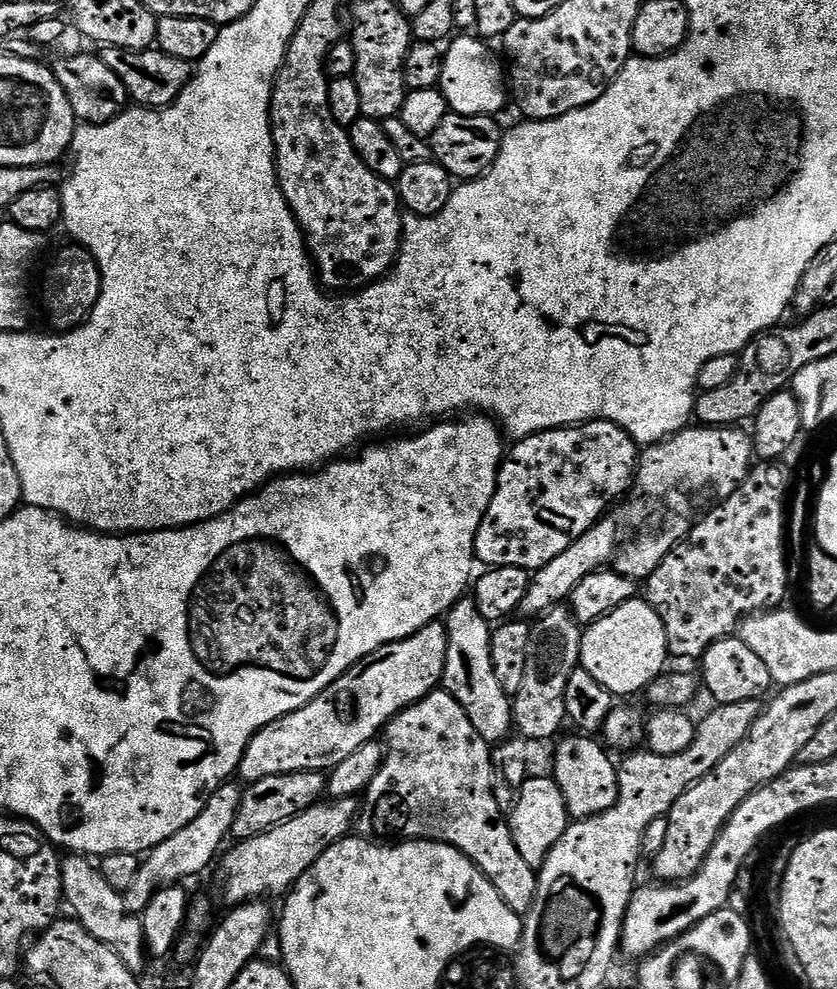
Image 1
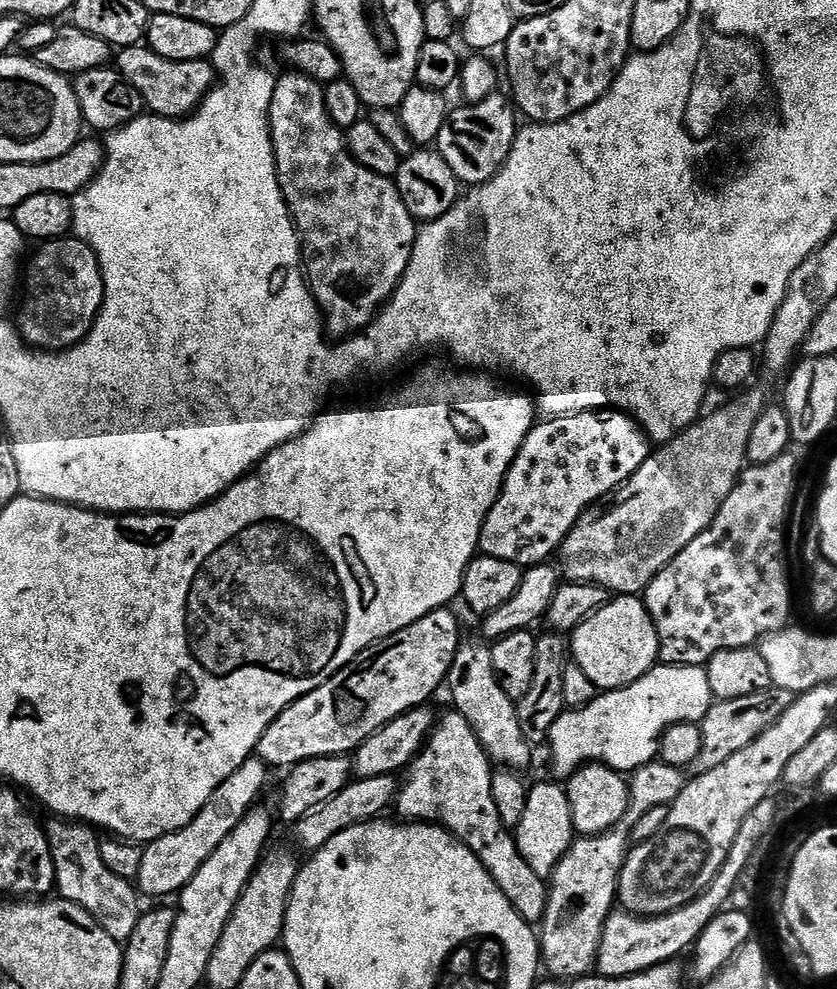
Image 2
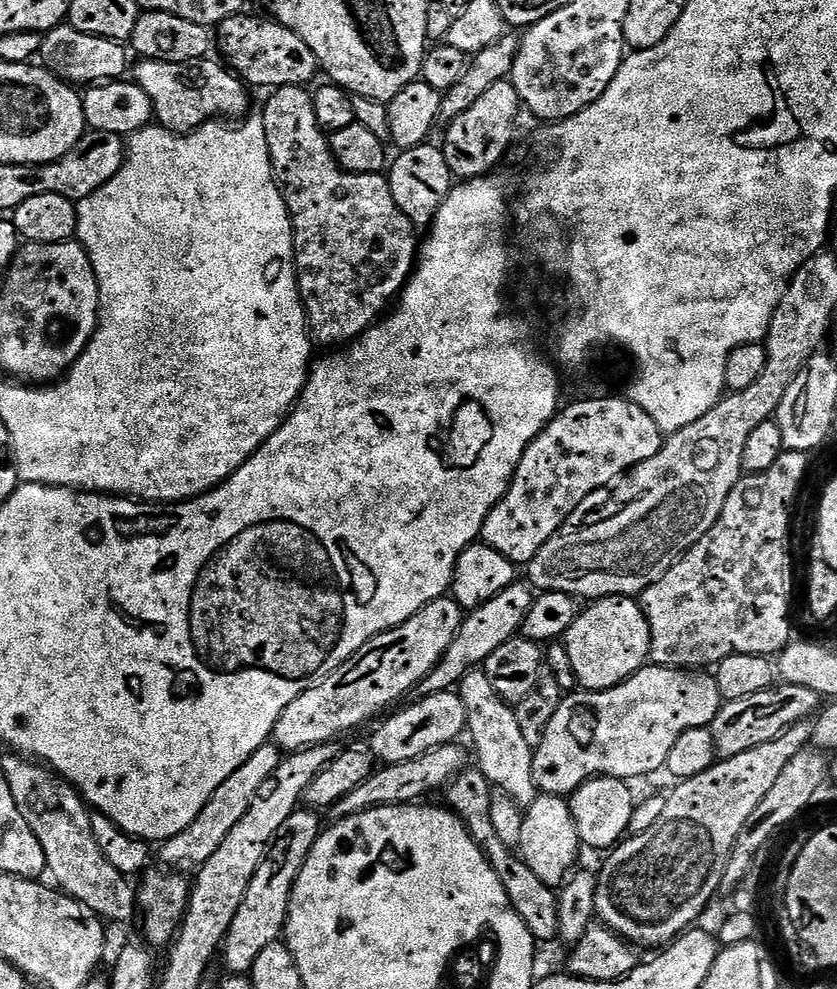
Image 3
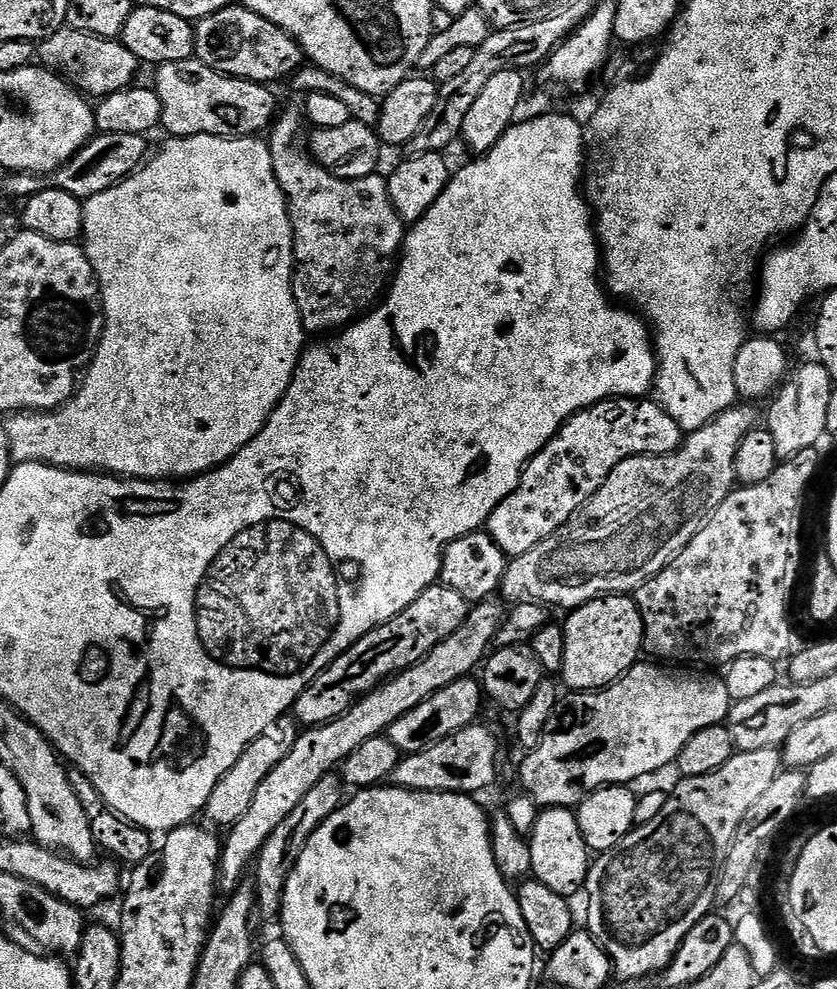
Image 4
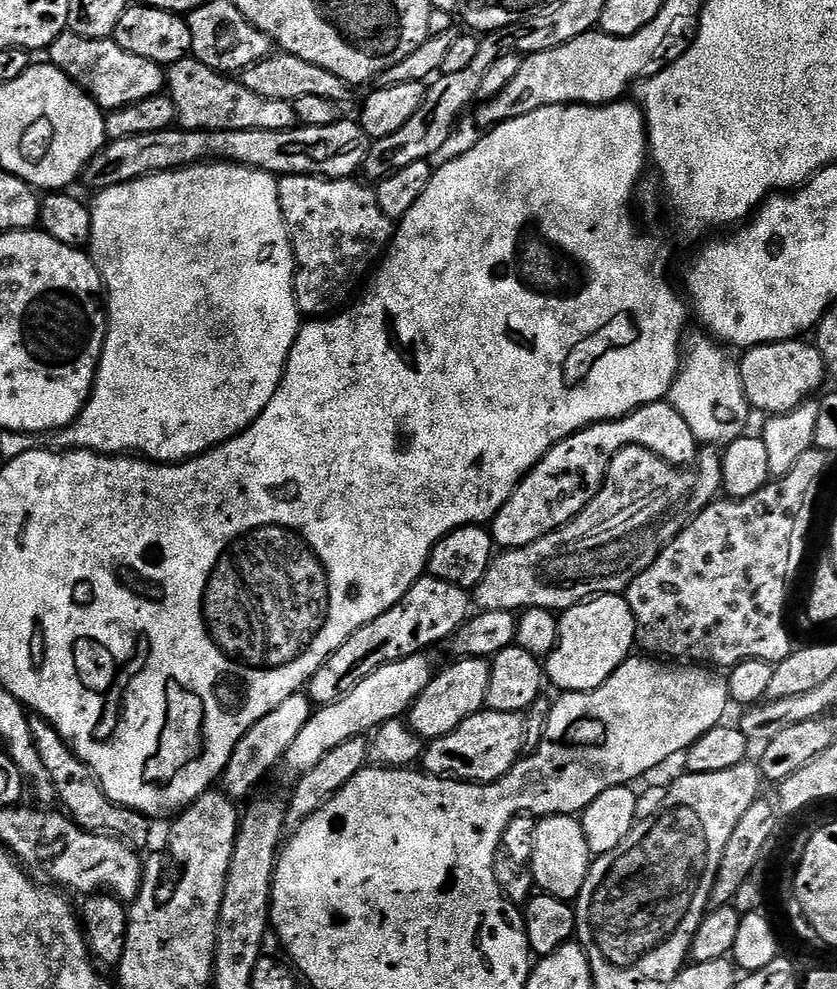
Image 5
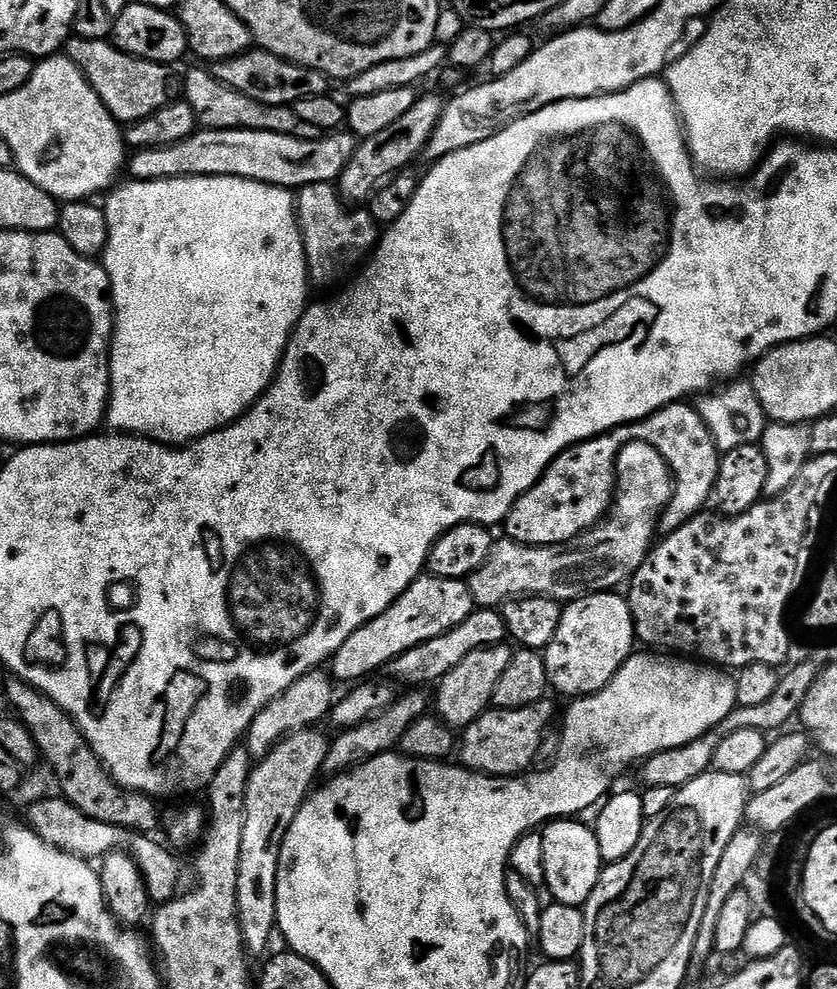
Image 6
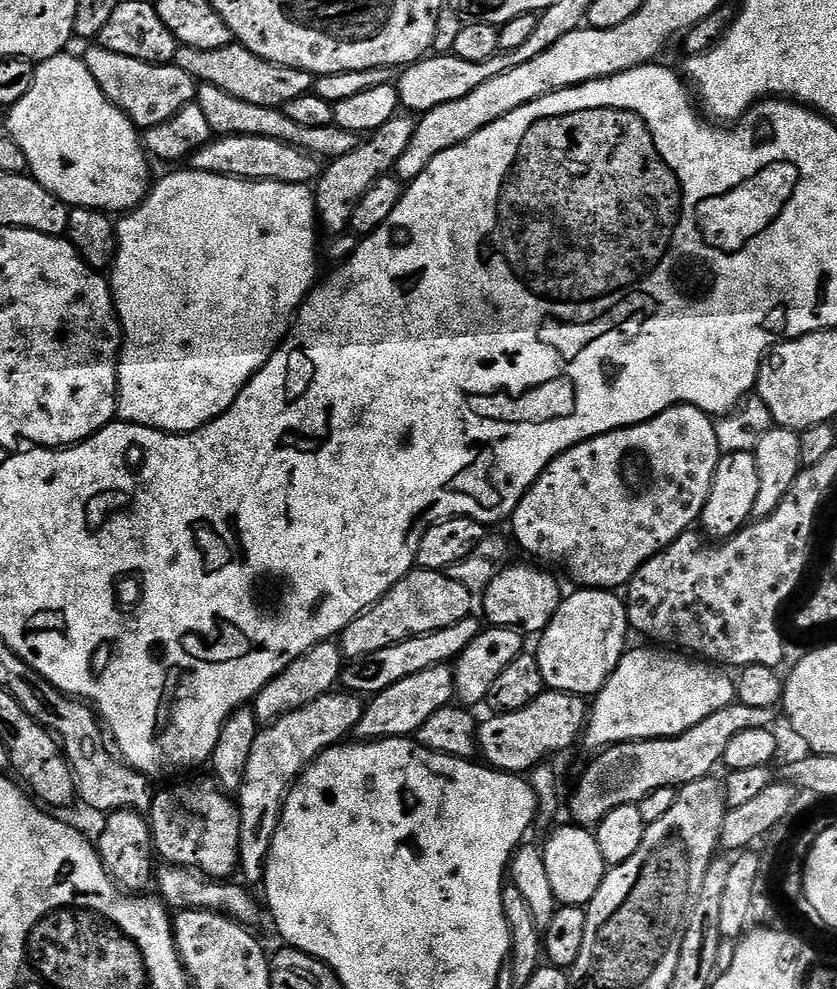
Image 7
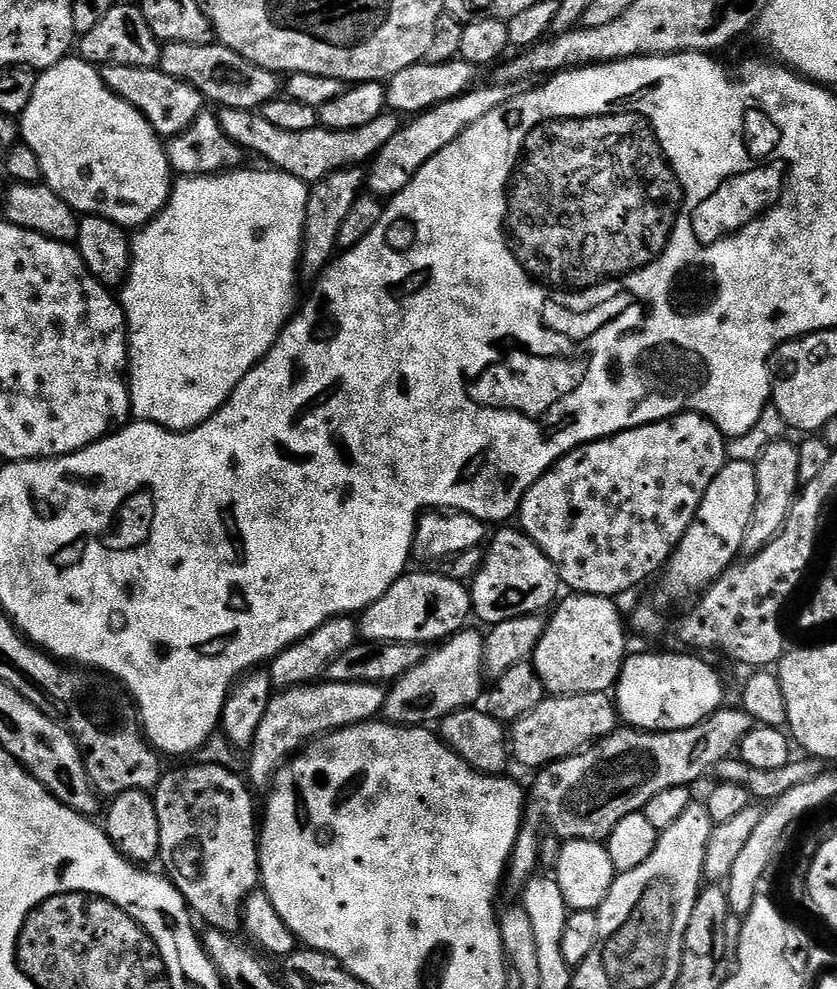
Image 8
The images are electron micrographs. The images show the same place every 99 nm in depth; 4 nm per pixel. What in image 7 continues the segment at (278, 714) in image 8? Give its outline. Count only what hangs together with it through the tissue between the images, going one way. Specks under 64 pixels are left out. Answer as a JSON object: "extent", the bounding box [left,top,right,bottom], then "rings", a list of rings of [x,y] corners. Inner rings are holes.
{"extent":[238,690,365,881],"rings":[[[343,690],[327,692],[322,698],[314,698],[306,706],[285,716],[279,716],[273,724],[263,725],[254,738],[250,759],[246,761],[246,774],[238,793],[240,809],[240,862],[243,879],[263,881],[264,864],[274,842],[274,834],[280,825],[284,798],[288,789],[308,765],[328,748],[333,748],[355,733],[364,713],[365,701],[359,695]]]}

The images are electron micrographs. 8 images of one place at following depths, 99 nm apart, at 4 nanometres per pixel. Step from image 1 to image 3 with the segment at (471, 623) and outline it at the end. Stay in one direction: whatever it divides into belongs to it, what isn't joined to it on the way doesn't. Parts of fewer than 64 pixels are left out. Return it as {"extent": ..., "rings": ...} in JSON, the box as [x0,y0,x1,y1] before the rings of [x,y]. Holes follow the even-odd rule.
{"extent":[458,670,538,810],"rings":[[[482,670],[466,673],[460,680],[458,691],[462,706],[466,706],[466,736],[467,739],[472,739],[471,751],[474,753],[474,764],[476,760],[475,767],[493,788],[506,790],[506,794],[510,794],[514,802],[527,810],[538,795],[534,782],[534,750],[526,743],[522,729],[518,727],[515,707],[500,697],[498,690],[494,690],[490,678],[486,678]]]}

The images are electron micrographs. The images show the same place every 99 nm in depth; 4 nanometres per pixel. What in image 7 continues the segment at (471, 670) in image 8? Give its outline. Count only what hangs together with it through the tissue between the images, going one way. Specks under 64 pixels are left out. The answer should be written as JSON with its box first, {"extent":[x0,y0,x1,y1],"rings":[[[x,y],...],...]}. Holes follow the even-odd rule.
{"extent":[355,664,455,742],"rings":[[[439,664],[430,670],[422,670],[422,674],[410,674],[410,678],[394,682],[394,686],[382,690],[365,703],[355,735],[364,742],[385,740],[391,736],[411,737],[422,726],[422,722],[434,714],[434,710],[449,707],[455,694],[454,672],[449,665]]]}

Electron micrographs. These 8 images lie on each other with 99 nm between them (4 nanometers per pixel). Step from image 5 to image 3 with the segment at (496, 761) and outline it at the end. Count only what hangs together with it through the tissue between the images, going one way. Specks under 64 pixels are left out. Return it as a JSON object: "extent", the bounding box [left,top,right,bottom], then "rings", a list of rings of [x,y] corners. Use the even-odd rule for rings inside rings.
{"extent":[330,743,469,821],"rings":[[[459,743],[438,746],[418,758],[409,758],[407,762],[394,762],[377,767],[370,774],[370,778],[366,778],[366,782],[362,782],[362,786],[350,790],[350,794],[346,794],[340,801],[332,805],[330,809],[331,819],[333,821],[344,820],[348,816],[378,806],[414,804],[421,798],[427,797],[424,796],[427,792],[436,792],[440,787],[441,791],[445,786],[451,784],[461,772],[465,771],[467,764],[464,763],[467,760],[469,763],[469,753],[467,751],[464,753],[460,747]]]}

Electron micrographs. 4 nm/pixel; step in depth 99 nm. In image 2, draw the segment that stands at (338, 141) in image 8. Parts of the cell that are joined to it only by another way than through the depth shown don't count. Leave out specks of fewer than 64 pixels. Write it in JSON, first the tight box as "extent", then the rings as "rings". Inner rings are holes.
{"extent":[115,46,217,118],"rings":[[[147,46],[122,48],[115,53],[115,67],[128,79],[130,86],[138,90],[145,109],[154,116],[183,118],[192,115],[217,83],[216,69],[208,60],[174,62],[154,54]]]}

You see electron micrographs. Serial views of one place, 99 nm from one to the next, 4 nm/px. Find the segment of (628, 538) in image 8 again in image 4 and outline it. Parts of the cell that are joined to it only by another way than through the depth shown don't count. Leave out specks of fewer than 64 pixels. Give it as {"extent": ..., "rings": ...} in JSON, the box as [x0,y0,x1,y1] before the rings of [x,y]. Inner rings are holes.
{"extent":[486,398,685,558],"rings":[[[652,398],[603,400],[593,408],[584,408],[571,416],[560,427],[556,437],[534,459],[528,461],[518,486],[490,514],[486,531],[504,551],[505,556],[511,558],[526,554],[526,550],[534,550],[538,542],[550,538],[550,534],[557,532],[575,516],[578,509],[604,485],[617,460],[625,460],[631,456],[664,456],[667,452],[677,452],[684,443],[685,435],[680,424],[674,422],[665,408]]]}

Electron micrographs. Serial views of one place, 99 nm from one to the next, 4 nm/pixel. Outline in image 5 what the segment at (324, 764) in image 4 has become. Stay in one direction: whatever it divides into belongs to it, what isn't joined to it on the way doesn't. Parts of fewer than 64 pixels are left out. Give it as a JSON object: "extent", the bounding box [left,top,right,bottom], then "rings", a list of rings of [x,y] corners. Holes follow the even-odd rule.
{"extent":[282,652,438,778],"rings":[[[419,652],[398,662],[390,662],[374,670],[374,674],[362,678],[362,682],[358,682],[358,686],[354,686],[350,694],[338,698],[338,702],[317,707],[310,722],[306,722],[306,726],[302,726],[302,731],[298,733],[298,738],[294,738],[290,750],[286,750],[282,761],[283,771],[288,771],[293,778],[305,776],[310,770],[314,770],[314,766],[318,766],[318,762],[322,762],[322,758],[326,758],[326,754],[330,754],[344,742],[350,742],[352,738],[359,736],[367,737],[386,722],[401,719],[420,697],[422,690],[430,686],[438,671],[438,665],[430,657],[431,655]]]}

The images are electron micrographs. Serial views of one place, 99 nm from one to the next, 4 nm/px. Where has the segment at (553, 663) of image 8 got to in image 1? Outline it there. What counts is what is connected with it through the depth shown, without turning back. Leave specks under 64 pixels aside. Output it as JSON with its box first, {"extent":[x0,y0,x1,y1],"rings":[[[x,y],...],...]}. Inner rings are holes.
{"extent":[580,598,669,698],"rings":[[[644,598],[626,602],[618,606],[618,610],[587,625],[580,640],[580,667],[602,682],[602,686],[606,686],[606,690],[610,690],[616,698],[632,696],[635,692],[643,693],[660,679],[669,667],[668,660],[666,626],[662,626],[662,618]]]}

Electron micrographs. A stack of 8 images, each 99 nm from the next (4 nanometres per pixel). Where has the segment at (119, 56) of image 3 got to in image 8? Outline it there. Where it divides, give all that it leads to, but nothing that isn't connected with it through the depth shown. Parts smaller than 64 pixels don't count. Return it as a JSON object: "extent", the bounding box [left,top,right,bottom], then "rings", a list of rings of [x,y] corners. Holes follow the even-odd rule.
{"extent":[101,64,206,138],"rings":[[[113,64],[101,67],[101,76],[109,89],[118,98],[130,102],[134,110],[138,110],[150,122],[150,126],[162,138],[181,136],[187,128],[198,118],[198,114],[206,111],[204,95],[190,82],[182,82],[178,78],[170,78],[158,66],[154,68],[135,68],[134,66],[114,66]]]}

